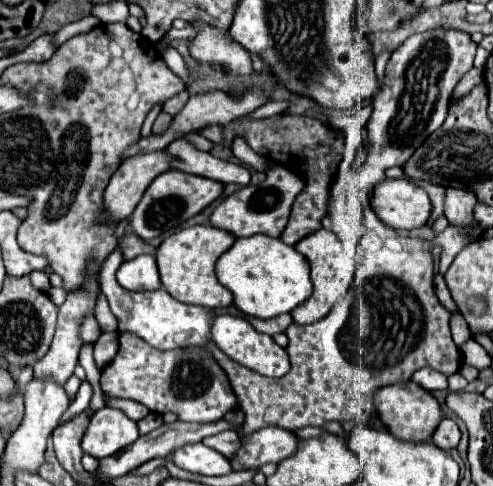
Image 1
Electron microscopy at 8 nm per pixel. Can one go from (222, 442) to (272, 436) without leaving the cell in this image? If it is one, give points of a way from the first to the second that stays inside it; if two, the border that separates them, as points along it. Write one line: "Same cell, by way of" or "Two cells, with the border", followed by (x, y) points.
Two cells, with the border (231, 460), (236, 456), (236, 453), (240, 450), (242, 437)

